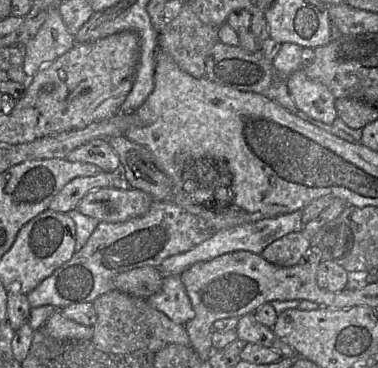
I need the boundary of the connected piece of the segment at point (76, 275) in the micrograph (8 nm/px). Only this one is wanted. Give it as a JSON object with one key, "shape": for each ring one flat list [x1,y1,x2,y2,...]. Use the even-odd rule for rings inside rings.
{"shape":[[153,201,144,215,120,223,100,222,86,244,72,258,57,268,49,277,27,294,31,308,52,305,56,309,82,302,93,302,99,296,114,289,113,280,120,273,146,266,156,267,168,257,186,252,206,239,216,230,199,218,171,201]]}

